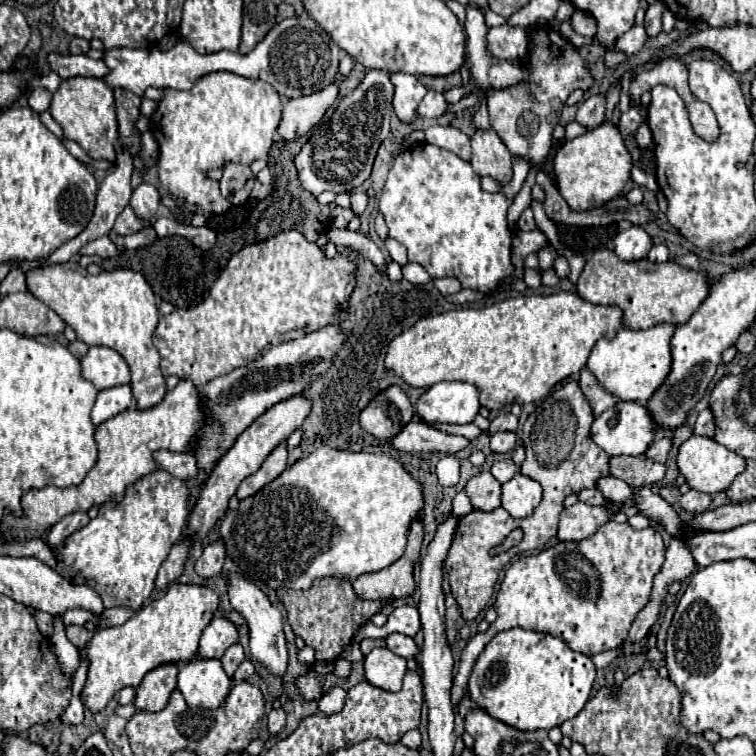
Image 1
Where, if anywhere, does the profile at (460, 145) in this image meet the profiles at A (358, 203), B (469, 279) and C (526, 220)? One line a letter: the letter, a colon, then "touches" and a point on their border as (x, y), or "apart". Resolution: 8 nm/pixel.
A: apart
B: touches (447, 150)
C: apart

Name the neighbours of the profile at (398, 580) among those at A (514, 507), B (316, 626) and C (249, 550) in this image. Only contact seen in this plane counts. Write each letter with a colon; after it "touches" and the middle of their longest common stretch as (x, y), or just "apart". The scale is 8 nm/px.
A: apart
B: touches (365, 598)
C: touches (396, 559)

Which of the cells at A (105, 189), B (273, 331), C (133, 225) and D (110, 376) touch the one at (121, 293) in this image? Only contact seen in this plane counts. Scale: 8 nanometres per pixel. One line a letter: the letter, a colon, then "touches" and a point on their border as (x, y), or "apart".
A: touches (60, 263)
B: touches (157, 350)
C: apart
D: touches (118, 354)

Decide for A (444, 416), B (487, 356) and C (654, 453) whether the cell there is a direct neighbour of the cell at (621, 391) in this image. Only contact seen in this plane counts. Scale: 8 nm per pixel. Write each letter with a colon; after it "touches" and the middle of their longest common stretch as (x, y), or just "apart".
A: apart
B: touches (598, 340)
C: apart

